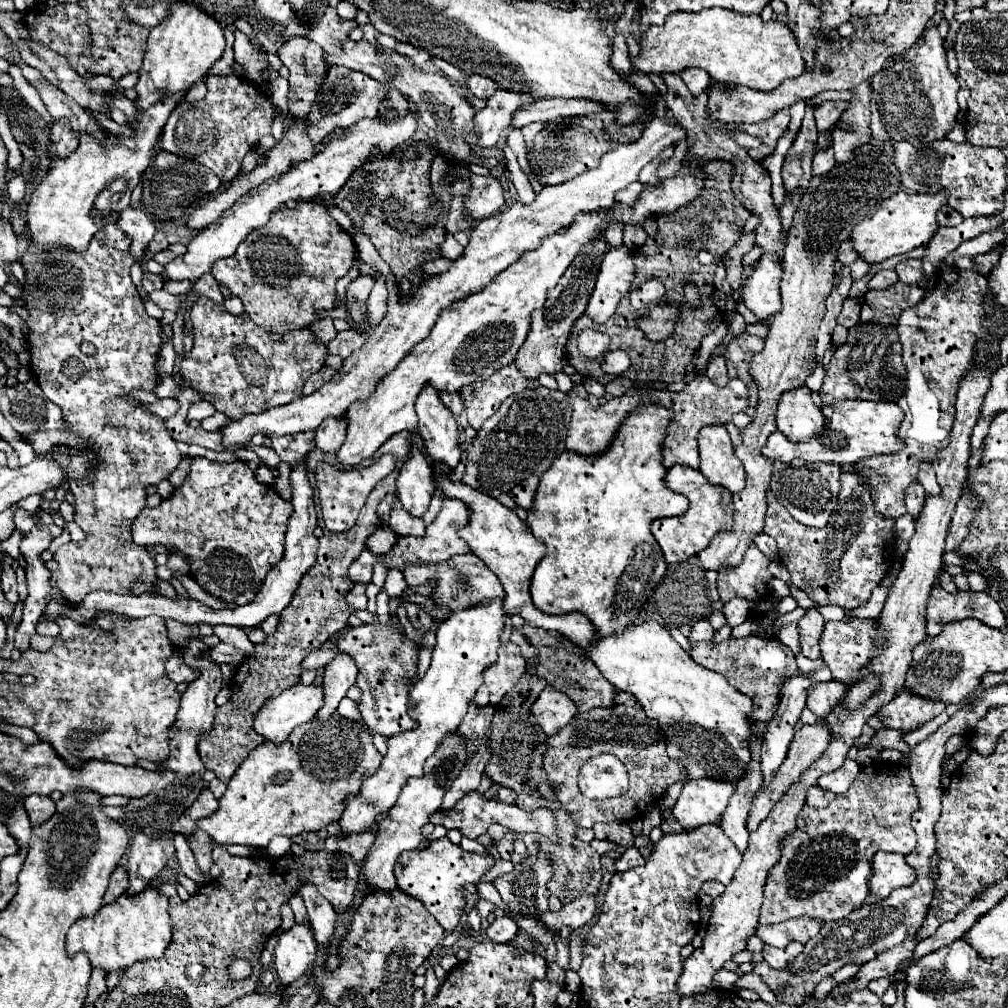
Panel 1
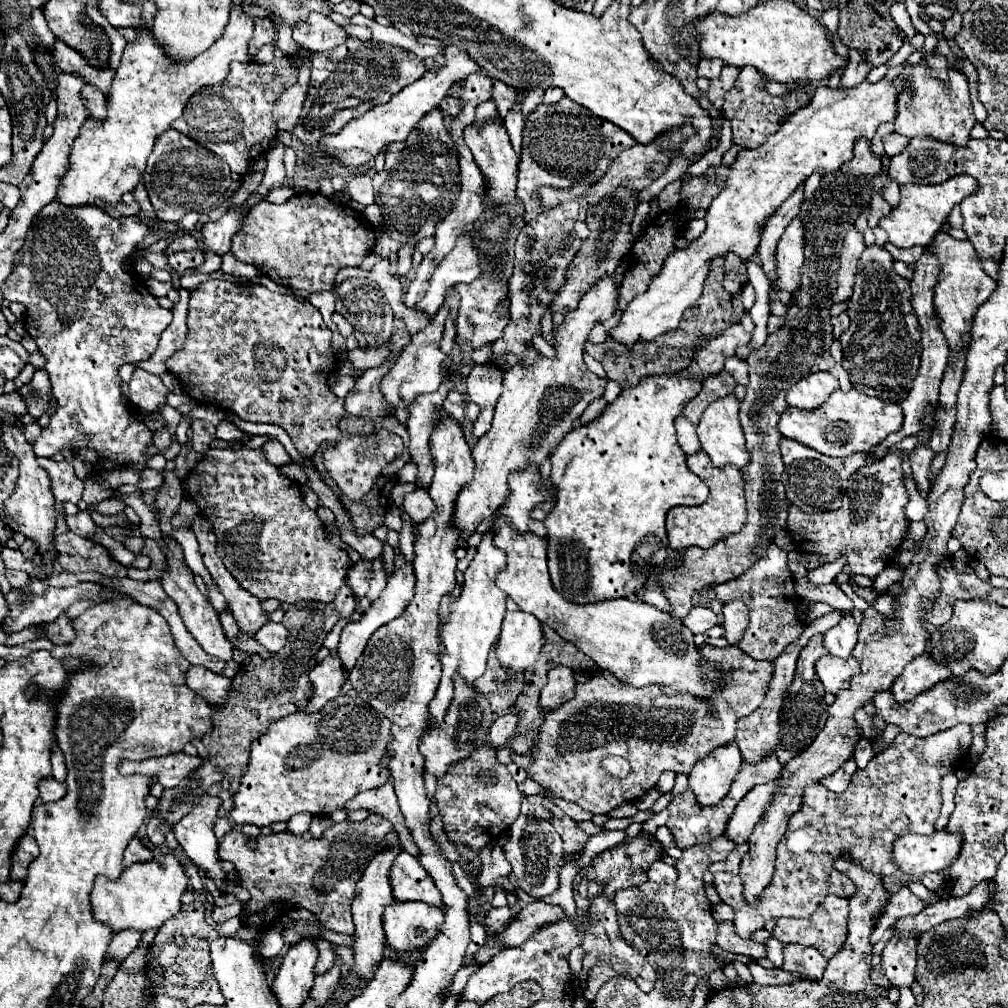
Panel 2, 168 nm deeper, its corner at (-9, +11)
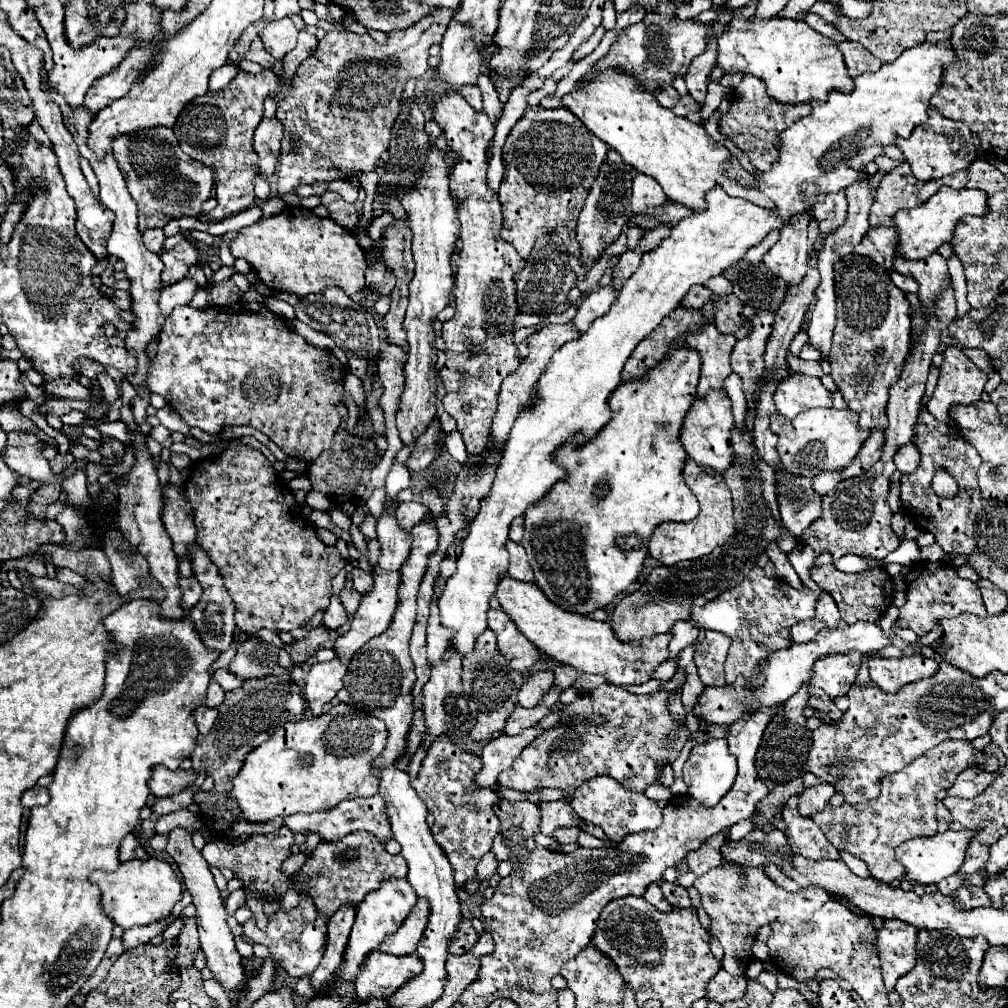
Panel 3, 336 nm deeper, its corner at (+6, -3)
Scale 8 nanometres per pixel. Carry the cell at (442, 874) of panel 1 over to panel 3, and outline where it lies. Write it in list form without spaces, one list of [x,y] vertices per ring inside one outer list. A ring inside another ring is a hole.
[[[390,878],[390,882],[382,882],[378,890],[374,890],[372,894],[366,894],[366,898],[358,904],[356,922],[352,926],[352,932],[344,950],[344,966],[338,970],[338,978],[352,982],[358,976],[358,970],[364,958],[372,950],[376,950],[386,936],[394,934],[400,928],[400,924],[404,922],[406,914],[412,910],[414,904],[416,900],[412,900],[412,886],[408,886],[406,880],[398,880],[398,878]]]

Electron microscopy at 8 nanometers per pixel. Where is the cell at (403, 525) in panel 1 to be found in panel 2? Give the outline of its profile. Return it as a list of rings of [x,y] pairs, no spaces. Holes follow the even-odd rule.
[[[417,488],[415,492],[405,494],[403,510],[409,514],[409,518],[411,518],[415,524],[421,524],[421,522],[425,522],[425,520],[433,514],[435,502],[433,502],[431,496],[427,494],[427,490]]]

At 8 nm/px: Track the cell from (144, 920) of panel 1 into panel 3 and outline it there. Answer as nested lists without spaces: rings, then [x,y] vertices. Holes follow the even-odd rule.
[[[148,858],[148,860],[130,860],[118,866],[114,872],[96,870],[92,872],[92,882],[96,882],[102,890],[102,906],[112,916],[116,926],[132,928],[132,926],[146,926],[152,924],[164,914],[168,916],[174,904],[182,898],[182,884],[172,868],[170,862],[162,858]]]

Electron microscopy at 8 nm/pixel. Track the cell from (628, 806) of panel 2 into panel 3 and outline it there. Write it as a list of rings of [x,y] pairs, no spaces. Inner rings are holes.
[[[581,831],[578,837],[578,841],[579,845],[581,847],[585,847],[585,848],[604,848],[604,847],[610,847],[612,846],[612,842],[611,841],[603,841],[600,840],[596,837],[594,837],[593,835]]]

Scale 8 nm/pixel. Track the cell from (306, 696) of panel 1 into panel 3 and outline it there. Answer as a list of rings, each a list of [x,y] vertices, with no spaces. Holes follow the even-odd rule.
[[[334,658],[332,662],[316,662],[310,668],[306,676],[304,696],[314,716],[320,716],[322,706],[332,702],[336,692],[344,688],[346,672],[348,672],[348,666],[342,664],[338,658]]]

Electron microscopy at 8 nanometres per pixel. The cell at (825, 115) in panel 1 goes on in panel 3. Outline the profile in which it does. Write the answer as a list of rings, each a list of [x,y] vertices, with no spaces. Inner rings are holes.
[[[846,40],[846,42],[840,42],[838,48],[840,48],[840,52],[844,54],[844,62],[846,62],[848,74],[850,74],[852,78],[856,78],[856,76],[860,76],[860,74],[864,74],[864,72],[876,72],[876,70],[880,70],[880,66],[882,66],[882,62],[880,62],[878,58],[874,58],[874,56],[872,56],[862,44],[858,44],[858,42]]]

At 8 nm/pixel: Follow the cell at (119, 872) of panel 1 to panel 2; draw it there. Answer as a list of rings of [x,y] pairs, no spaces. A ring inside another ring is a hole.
[[[133,838],[125,850],[123,866],[129,868],[131,864],[139,864],[139,862],[147,862],[147,860],[153,860],[153,852],[145,844],[141,844],[139,838]]]

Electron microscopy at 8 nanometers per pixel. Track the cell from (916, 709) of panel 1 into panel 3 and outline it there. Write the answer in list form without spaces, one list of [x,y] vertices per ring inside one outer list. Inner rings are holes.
[[[868,652],[868,668],[870,678],[890,694],[908,682],[918,682],[932,676],[938,670],[938,662],[924,656],[882,658],[876,652]]]

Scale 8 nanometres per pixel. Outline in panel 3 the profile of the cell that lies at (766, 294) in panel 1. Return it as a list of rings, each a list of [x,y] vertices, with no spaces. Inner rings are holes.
[[[800,214],[800,218],[792,218],[792,224],[780,230],[780,240],[764,254],[764,264],[774,274],[780,274],[790,286],[806,276],[808,222],[810,222],[808,214]]]

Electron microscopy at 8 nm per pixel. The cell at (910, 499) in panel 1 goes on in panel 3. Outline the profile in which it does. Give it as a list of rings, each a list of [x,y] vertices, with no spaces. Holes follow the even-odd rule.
[[[908,442],[908,444],[904,444],[904,446],[898,448],[898,452],[894,456],[894,464],[896,464],[896,468],[902,474],[910,474],[910,472],[914,472],[918,468],[918,464],[920,464],[920,452],[914,446],[914,442]]]

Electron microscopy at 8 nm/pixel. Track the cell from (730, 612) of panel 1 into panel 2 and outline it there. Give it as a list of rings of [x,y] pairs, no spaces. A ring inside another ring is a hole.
[[[733,600],[729,604],[723,604],[723,616],[725,616],[725,638],[729,644],[739,644],[747,624],[749,624],[749,612],[747,606],[741,600]]]

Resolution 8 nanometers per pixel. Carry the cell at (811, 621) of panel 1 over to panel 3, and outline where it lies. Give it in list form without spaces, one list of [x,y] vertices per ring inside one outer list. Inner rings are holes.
[[[804,684],[800,692],[788,698],[788,702],[784,702],[784,708],[780,710],[780,714],[776,714],[776,718],[772,718],[772,722],[768,724],[762,736],[762,744],[756,754],[756,770],[762,782],[768,786],[768,790],[772,790],[778,784],[796,780],[800,772],[804,772],[806,768],[808,750],[812,746],[812,736],[810,736],[812,732],[808,730],[806,718],[802,716],[802,710],[806,708],[806,700],[808,700],[808,684]]]

